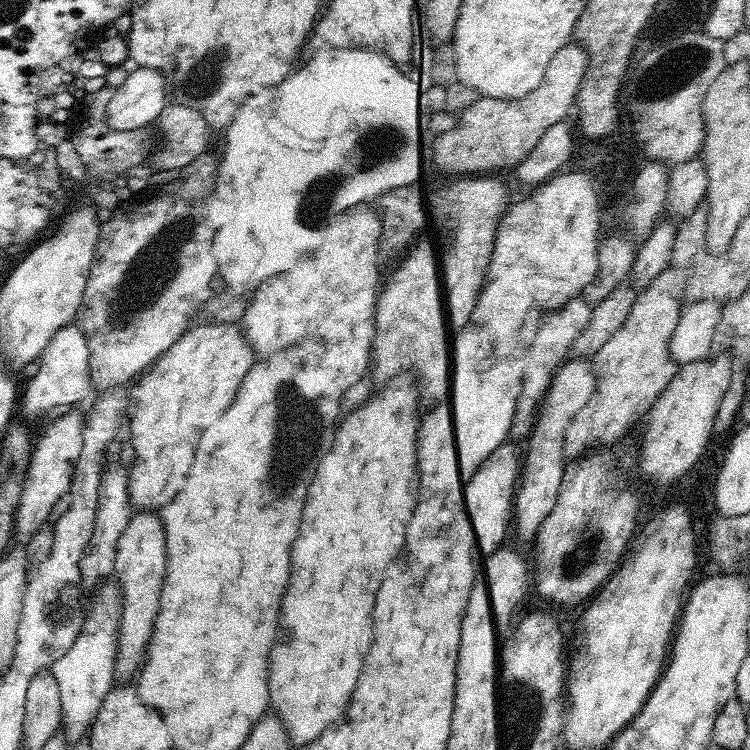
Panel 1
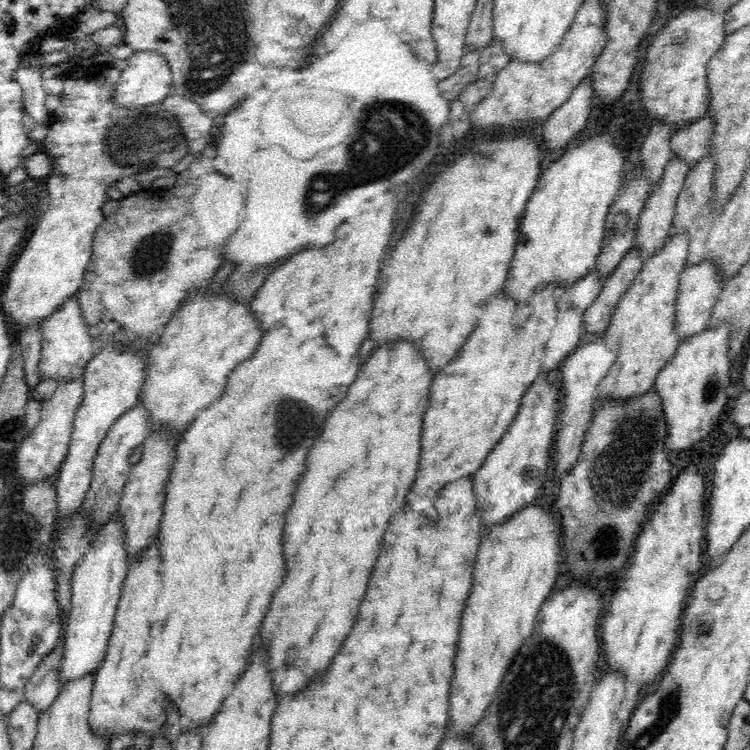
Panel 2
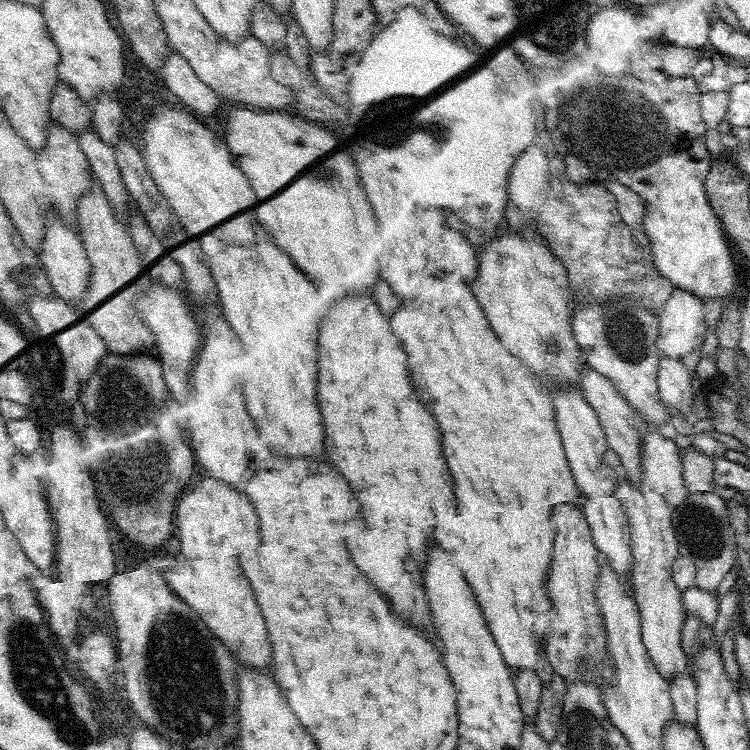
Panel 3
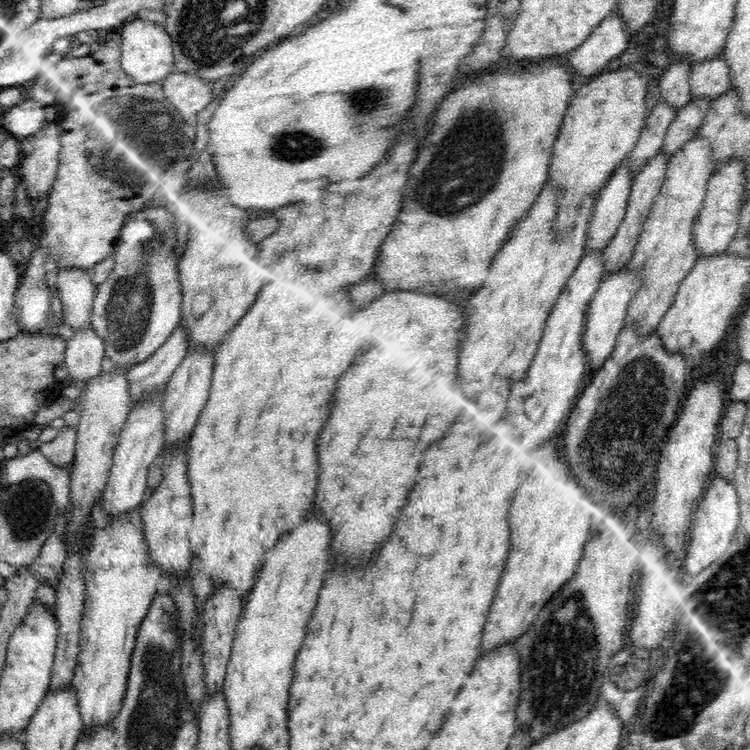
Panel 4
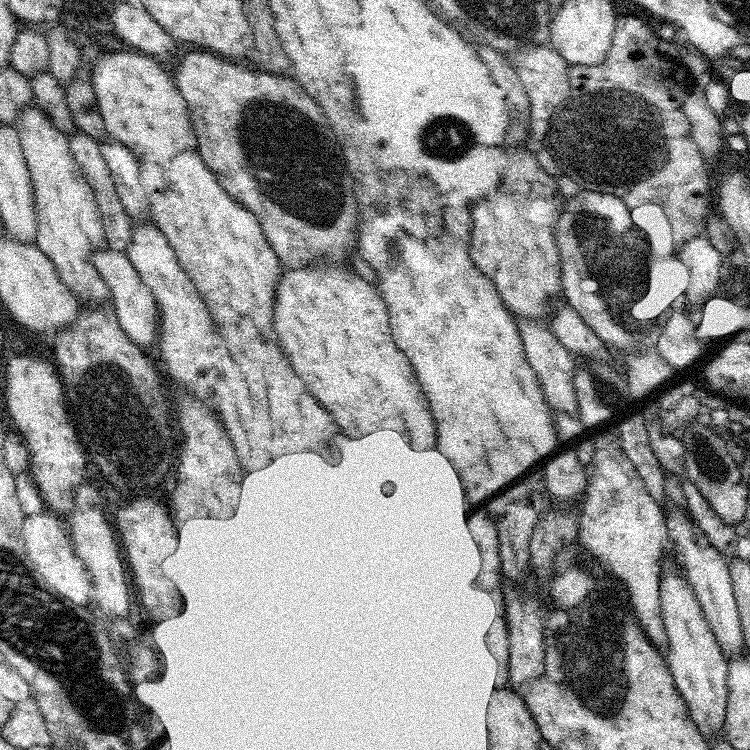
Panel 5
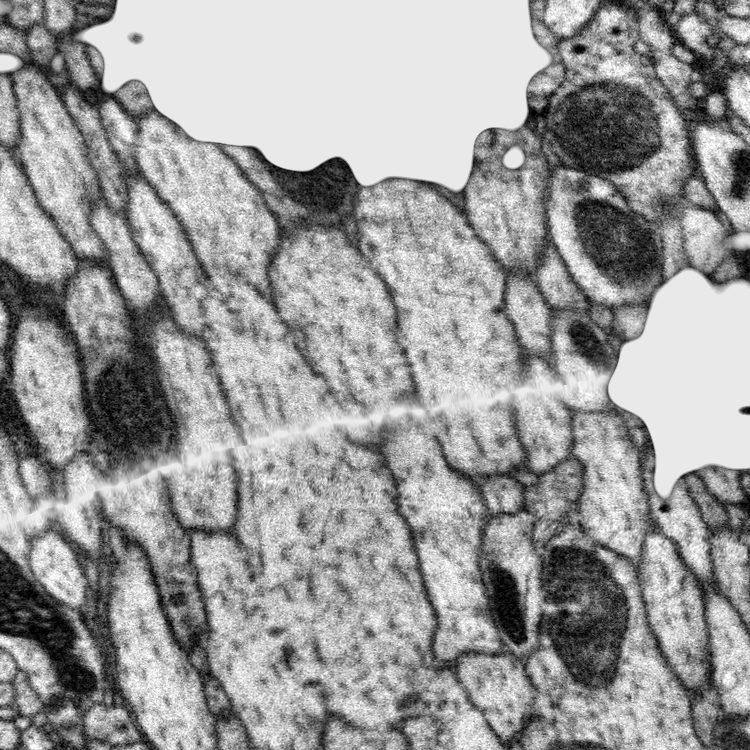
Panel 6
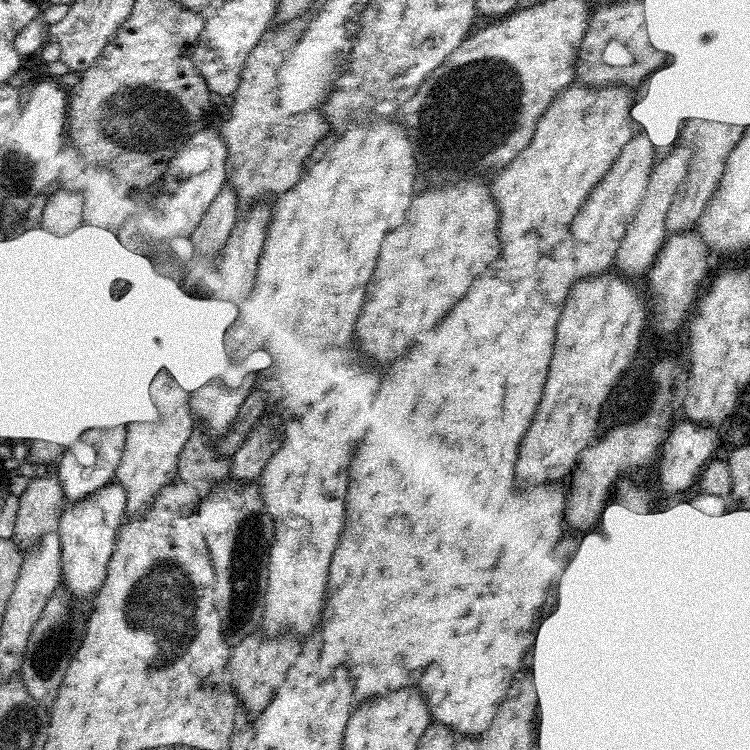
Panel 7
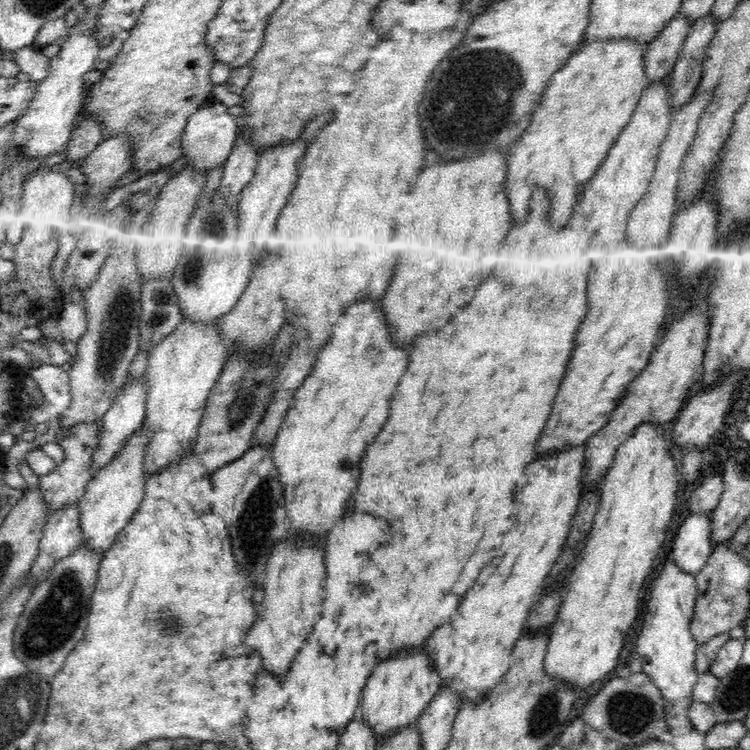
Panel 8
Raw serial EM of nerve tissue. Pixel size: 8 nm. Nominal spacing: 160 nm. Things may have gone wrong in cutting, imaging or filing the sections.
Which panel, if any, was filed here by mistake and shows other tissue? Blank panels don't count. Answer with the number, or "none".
none

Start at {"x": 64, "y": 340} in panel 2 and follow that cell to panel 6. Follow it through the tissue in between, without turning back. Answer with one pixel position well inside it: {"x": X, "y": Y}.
{"x": 707, "y": 241}

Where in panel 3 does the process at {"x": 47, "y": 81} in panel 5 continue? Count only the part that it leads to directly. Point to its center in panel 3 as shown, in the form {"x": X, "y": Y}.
{"x": 102, "y": 166}

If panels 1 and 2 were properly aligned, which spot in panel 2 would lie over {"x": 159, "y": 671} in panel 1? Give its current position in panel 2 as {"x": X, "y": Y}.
{"x": 143, "y": 674}

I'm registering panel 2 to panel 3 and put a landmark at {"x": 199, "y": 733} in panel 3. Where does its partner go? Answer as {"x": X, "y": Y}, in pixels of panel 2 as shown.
{"x": 529, "y": 737}

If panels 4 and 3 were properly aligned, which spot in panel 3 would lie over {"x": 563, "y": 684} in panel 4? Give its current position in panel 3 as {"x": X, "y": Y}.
{"x": 177, "y": 673}

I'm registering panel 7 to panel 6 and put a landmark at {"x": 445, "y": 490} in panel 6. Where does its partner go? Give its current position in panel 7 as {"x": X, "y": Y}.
{"x": 291, "y": 498}

